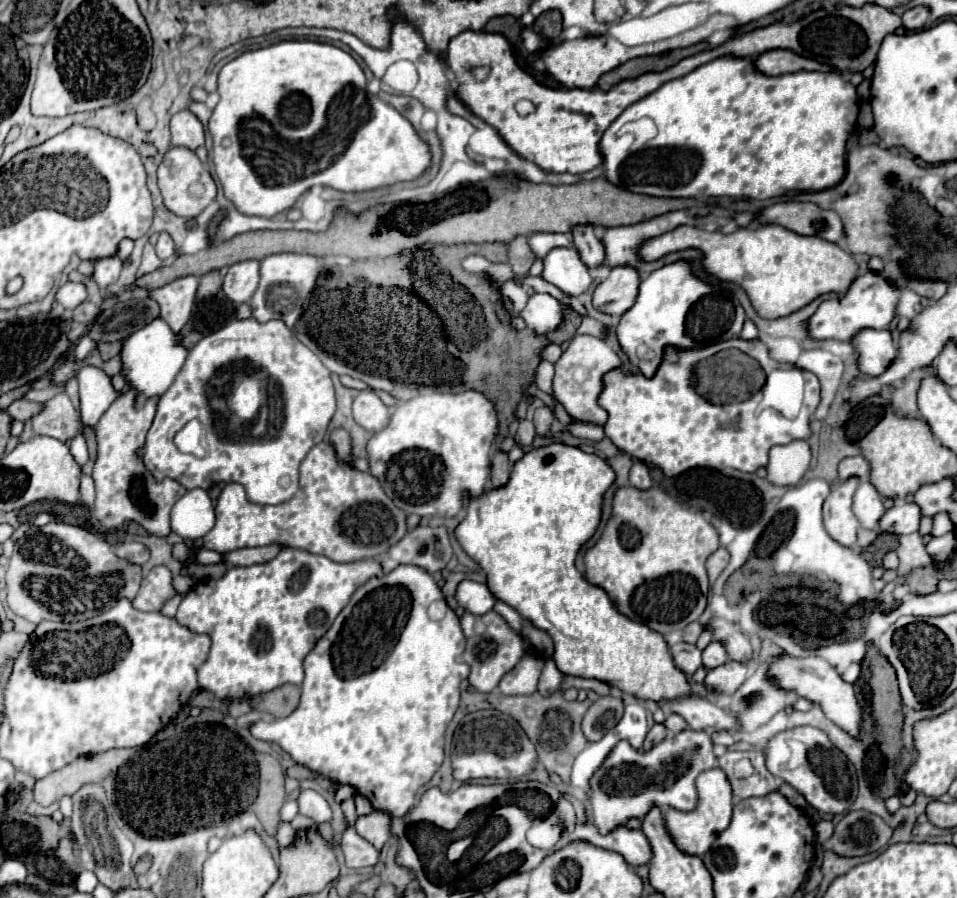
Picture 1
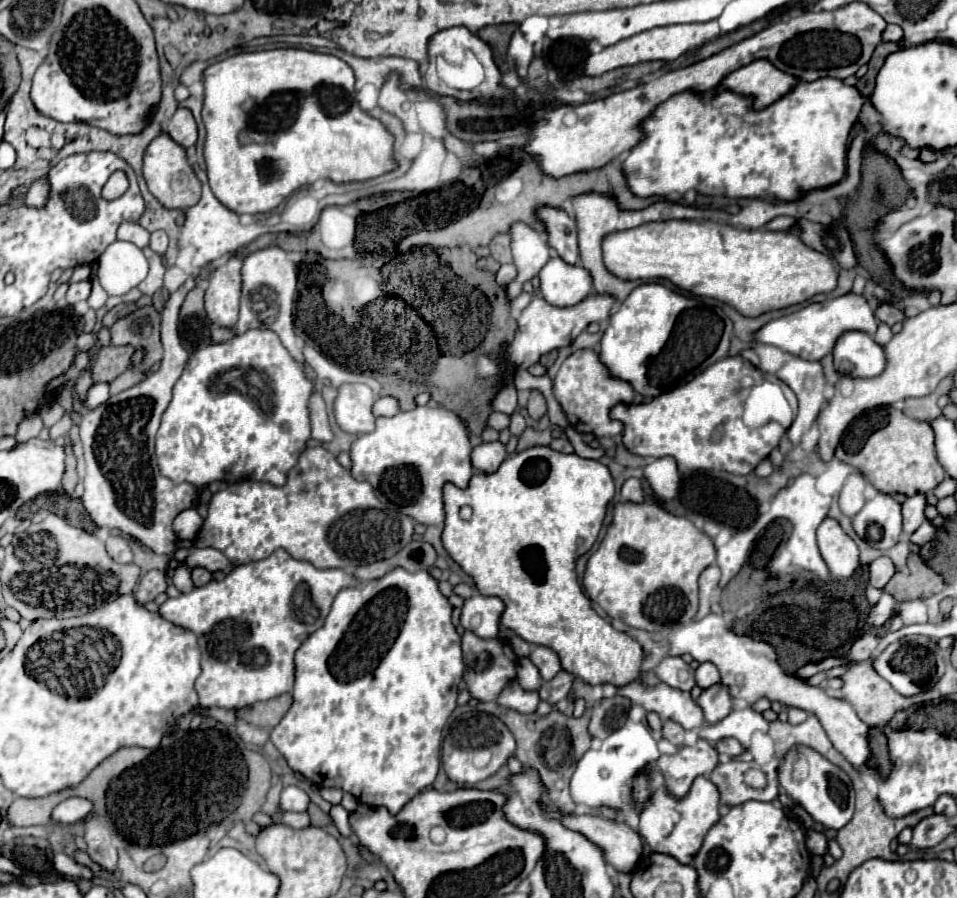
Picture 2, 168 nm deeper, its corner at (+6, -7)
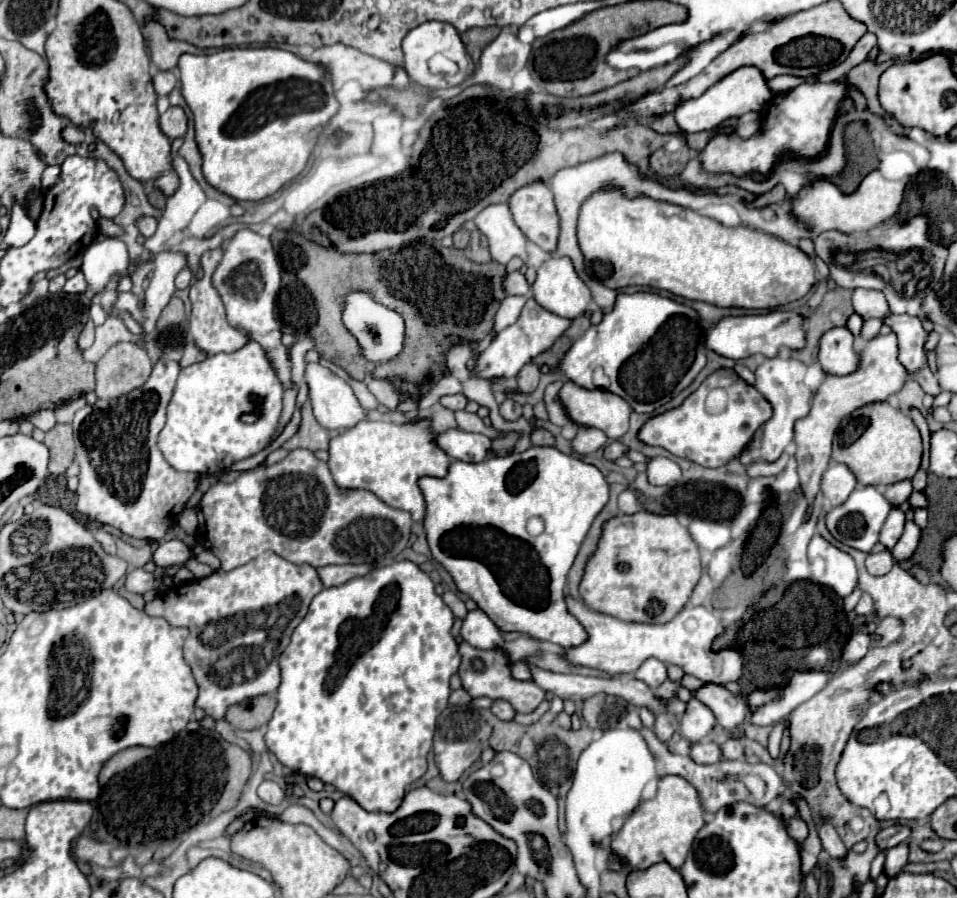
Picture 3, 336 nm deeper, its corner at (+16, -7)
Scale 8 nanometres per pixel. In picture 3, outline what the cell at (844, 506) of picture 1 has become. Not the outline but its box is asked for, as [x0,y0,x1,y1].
[808,535,858,597]

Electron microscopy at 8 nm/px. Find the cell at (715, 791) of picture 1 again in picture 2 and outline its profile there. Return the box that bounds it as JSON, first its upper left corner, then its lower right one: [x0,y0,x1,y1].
[638,777,720,865]

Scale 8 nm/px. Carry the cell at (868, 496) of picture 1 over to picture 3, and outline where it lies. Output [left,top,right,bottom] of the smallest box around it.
[822,463,858,507]

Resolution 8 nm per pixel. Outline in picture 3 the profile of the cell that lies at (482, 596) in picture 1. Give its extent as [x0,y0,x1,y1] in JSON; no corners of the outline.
[460,609,504,649]

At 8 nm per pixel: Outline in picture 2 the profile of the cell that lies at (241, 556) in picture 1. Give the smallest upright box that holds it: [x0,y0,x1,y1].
[184,547,234,573]

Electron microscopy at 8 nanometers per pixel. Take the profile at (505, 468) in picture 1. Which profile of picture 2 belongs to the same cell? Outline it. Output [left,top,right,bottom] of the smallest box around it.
[472,441,506,473]

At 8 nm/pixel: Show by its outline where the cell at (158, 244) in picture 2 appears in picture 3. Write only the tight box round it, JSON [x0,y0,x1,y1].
[138,217,158,239]

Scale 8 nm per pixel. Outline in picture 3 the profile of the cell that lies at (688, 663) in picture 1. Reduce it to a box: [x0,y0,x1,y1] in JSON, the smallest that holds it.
[634,659,668,689]

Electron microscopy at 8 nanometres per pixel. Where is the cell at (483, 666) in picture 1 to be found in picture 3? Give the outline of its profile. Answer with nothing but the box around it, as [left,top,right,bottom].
[458,641,546,713]

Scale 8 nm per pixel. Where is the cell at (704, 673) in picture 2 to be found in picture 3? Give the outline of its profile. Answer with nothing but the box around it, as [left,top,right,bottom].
[694,683,748,729]

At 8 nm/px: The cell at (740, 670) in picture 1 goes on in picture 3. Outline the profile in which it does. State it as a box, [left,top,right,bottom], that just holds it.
[680,699,716,743]

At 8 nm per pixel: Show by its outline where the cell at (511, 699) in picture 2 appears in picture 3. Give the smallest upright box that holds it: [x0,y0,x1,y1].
[490,699,516,721]

